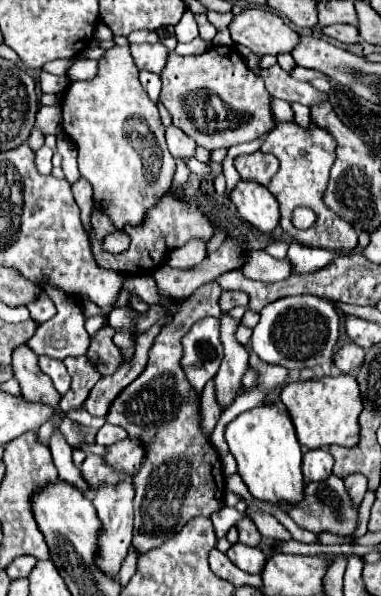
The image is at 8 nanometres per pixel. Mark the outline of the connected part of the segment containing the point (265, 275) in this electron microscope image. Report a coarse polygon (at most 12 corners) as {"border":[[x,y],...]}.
{"border":[[253,251],[241,271],[247,279],[273,283],[289,277],[289,259]]}

